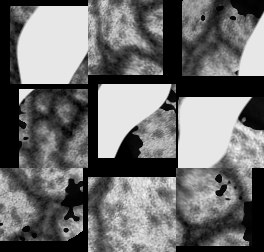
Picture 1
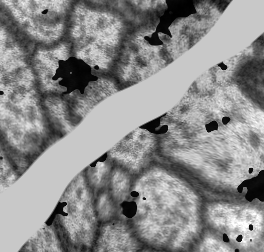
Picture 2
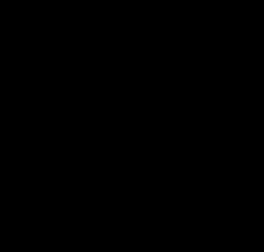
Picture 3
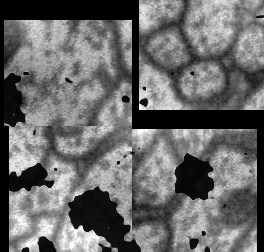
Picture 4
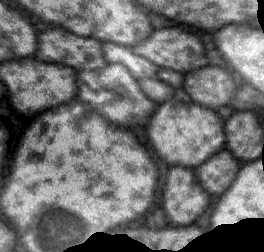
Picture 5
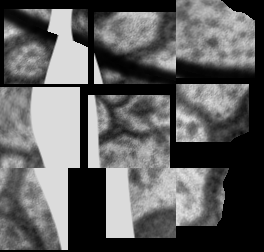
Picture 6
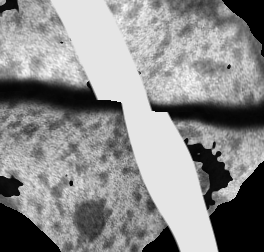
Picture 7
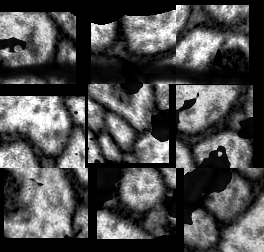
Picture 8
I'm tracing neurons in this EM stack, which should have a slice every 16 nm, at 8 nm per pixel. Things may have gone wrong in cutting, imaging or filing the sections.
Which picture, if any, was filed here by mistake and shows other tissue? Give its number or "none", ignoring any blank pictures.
7

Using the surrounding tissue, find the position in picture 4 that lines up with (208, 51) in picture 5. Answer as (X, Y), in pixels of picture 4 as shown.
(148, 211)

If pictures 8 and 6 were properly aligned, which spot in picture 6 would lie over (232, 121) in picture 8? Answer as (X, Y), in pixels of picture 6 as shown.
(6, 200)

